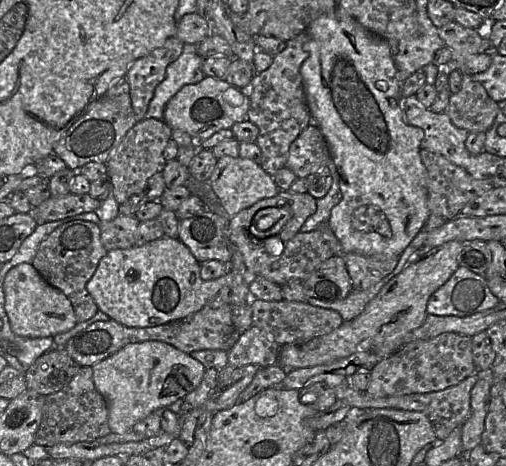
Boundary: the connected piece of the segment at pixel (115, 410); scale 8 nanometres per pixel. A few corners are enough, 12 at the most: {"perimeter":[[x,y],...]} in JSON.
{"perimeter":[[161,341],[92,366],[112,433],[183,399],[205,367]]}

